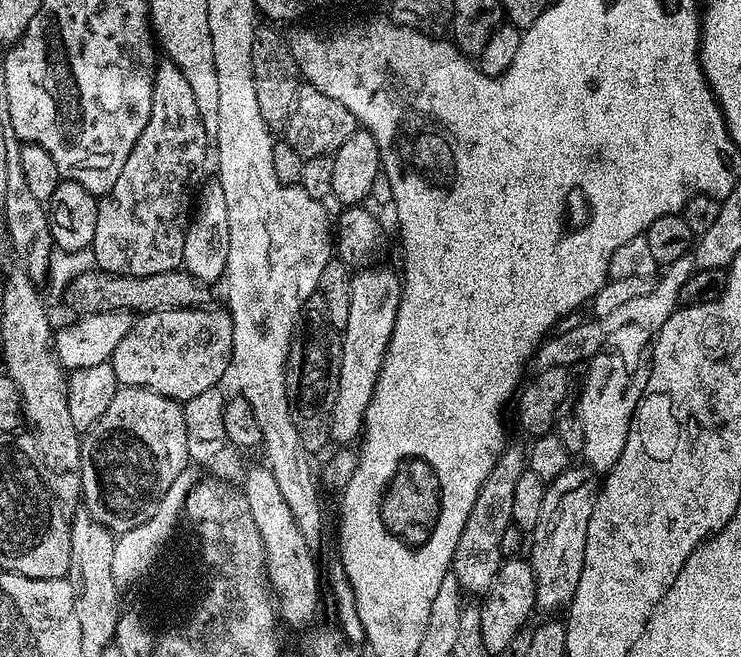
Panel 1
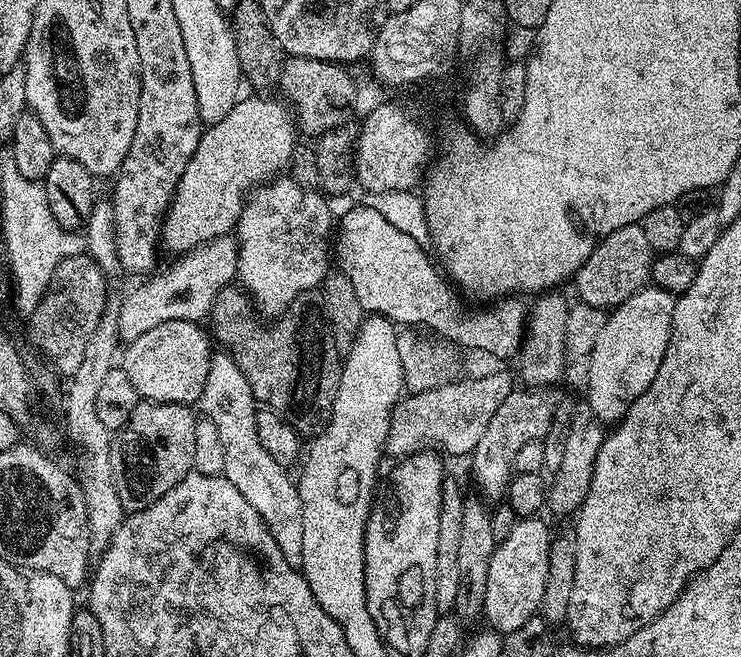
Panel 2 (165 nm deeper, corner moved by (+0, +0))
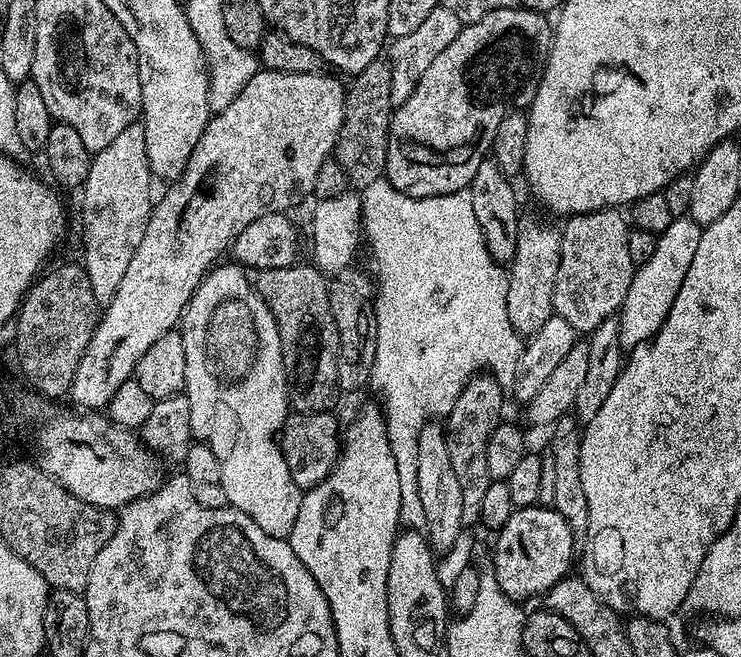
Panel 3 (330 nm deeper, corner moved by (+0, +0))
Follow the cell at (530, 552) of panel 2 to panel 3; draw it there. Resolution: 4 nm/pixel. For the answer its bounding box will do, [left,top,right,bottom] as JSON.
[491,506,572,602]

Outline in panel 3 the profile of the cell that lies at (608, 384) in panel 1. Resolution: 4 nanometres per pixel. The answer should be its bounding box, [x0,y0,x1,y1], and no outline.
[618,218,701,350]

